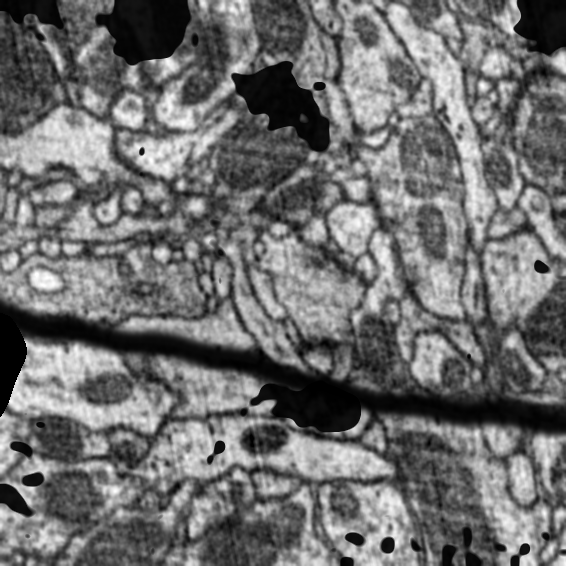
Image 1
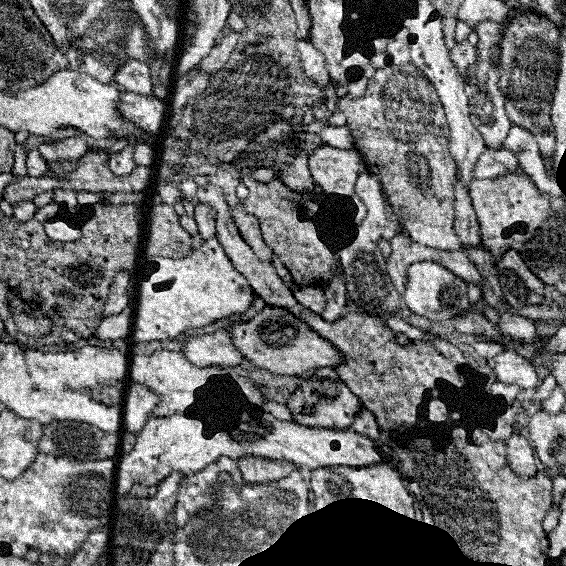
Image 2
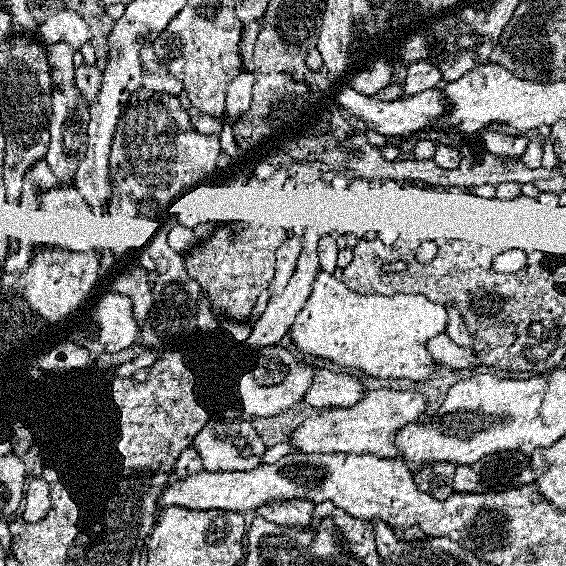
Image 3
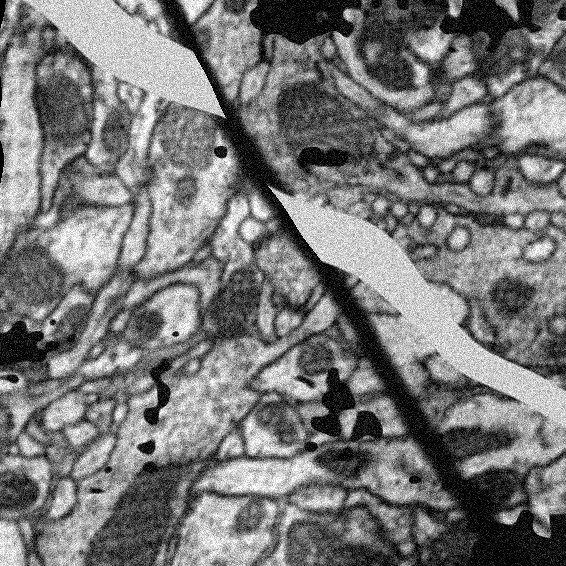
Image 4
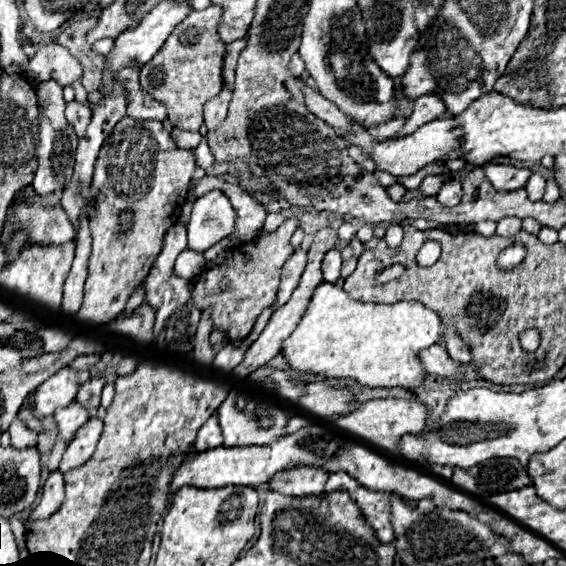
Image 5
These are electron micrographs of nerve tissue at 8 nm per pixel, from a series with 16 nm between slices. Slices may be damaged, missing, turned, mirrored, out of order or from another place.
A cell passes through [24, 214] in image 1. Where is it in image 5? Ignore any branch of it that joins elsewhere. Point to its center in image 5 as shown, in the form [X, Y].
[536, 187]

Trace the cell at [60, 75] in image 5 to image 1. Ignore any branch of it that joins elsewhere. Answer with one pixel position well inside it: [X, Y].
[497, 63]

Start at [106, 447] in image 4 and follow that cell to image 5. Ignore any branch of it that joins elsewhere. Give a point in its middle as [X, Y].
[77, 453]

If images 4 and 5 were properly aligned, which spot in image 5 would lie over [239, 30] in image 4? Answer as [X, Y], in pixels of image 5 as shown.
[195, 64]

